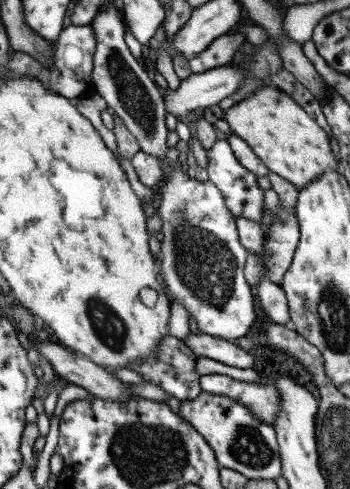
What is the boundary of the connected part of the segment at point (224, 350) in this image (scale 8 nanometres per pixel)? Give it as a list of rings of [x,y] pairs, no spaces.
[[[191,333],[186,343],[198,357],[209,357],[209,359],[220,361],[223,365],[239,367],[239,369],[249,369],[253,365],[253,357],[236,346],[235,341]]]

